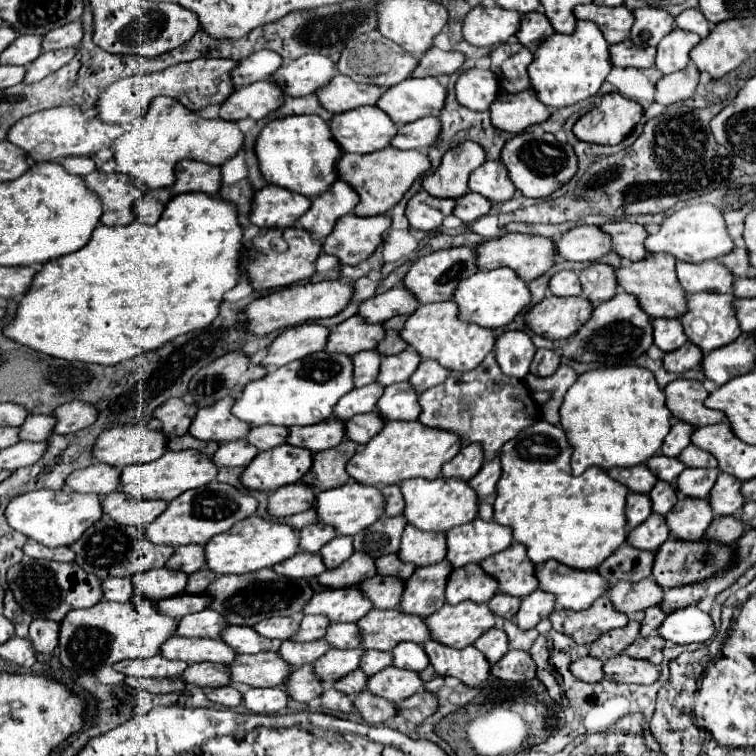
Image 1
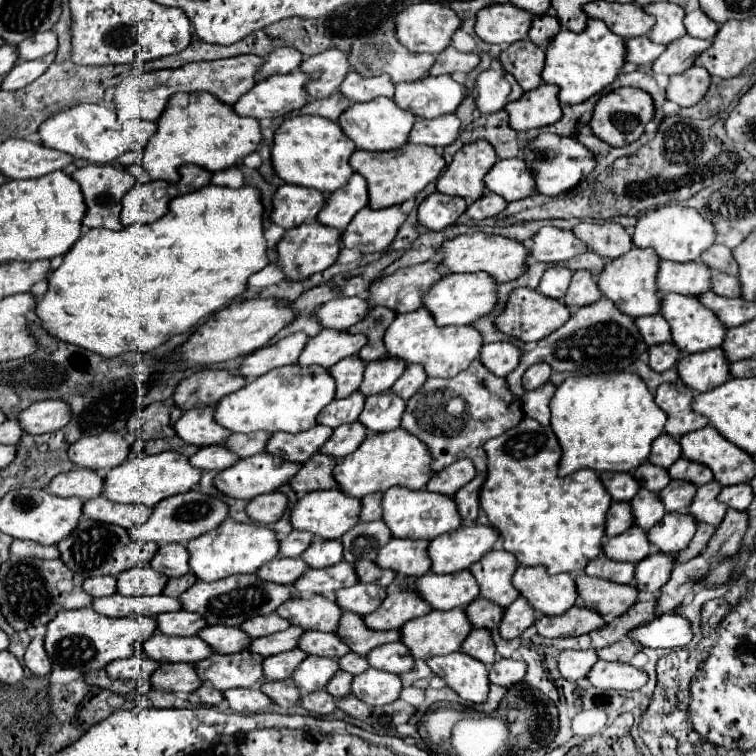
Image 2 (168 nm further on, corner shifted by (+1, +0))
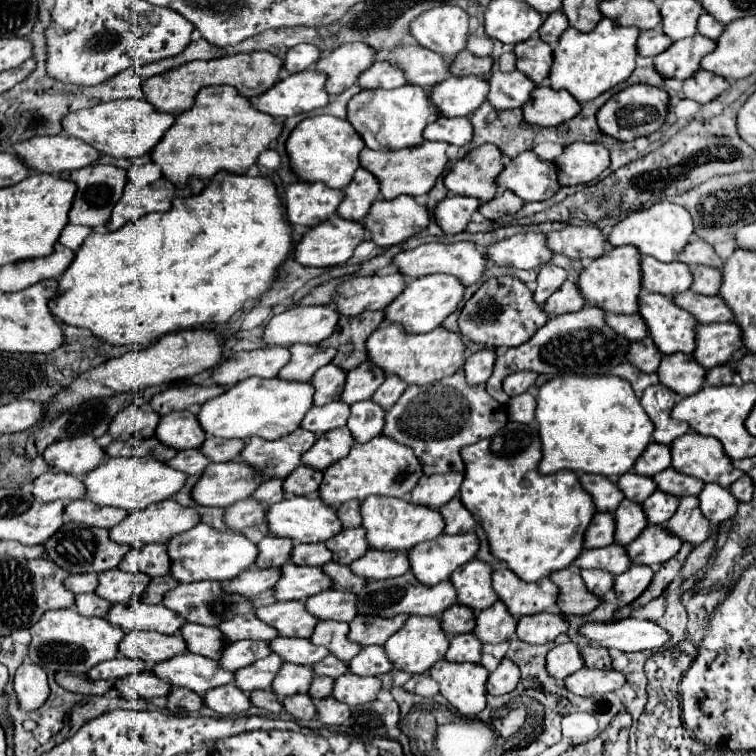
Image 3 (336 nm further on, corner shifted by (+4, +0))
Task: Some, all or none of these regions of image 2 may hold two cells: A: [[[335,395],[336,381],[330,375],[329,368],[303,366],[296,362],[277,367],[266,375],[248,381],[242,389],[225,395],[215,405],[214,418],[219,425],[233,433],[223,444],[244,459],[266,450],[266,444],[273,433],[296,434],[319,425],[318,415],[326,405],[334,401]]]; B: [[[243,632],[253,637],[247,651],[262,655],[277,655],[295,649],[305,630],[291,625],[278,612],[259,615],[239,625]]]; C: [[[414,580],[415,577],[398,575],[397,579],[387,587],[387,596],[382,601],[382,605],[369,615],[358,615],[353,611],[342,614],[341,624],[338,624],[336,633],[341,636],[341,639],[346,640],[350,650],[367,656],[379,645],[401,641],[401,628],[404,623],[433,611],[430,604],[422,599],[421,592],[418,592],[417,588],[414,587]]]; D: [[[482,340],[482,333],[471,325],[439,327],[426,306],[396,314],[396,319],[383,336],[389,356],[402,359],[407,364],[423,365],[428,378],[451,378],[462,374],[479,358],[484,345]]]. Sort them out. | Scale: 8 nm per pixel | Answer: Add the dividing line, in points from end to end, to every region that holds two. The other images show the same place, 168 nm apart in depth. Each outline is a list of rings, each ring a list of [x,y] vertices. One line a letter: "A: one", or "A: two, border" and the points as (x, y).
A: two, border (233, 433), (248, 433), (253, 430), (262, 429), (270, 434)
B: two, border (290, 626), (272, 634), (266, 634), (253, 639)
C: two, border (364, 616), (364, 622), (370, 628), (382, 630), (400, 629)
D: one

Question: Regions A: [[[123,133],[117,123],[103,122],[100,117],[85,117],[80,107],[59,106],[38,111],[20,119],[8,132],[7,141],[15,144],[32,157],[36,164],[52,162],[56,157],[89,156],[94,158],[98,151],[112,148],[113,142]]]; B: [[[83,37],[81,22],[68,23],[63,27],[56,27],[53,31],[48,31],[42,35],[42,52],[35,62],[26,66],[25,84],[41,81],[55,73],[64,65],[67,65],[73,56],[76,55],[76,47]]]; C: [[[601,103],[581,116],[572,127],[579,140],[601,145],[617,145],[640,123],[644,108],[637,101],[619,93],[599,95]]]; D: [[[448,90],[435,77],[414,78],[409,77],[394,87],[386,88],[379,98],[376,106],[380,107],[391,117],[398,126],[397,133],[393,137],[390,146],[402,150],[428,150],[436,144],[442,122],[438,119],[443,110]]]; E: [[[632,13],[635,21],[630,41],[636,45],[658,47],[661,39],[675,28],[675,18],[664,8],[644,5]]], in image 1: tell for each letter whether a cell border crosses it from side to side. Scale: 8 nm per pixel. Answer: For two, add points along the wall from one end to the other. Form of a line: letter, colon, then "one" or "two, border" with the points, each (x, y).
A: one
B: two, border (75, 48), (71, 46), (41, 52)
C: one
D: two, border (437, 116), (423, 116), (411, 122), (401, 123), (398, 126)
E: one

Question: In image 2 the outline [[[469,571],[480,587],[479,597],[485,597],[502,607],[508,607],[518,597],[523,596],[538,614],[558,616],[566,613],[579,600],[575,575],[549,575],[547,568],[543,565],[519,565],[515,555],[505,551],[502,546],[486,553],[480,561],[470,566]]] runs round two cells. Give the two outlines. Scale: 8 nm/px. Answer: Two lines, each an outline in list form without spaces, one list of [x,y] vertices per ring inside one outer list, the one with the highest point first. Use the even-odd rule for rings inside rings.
[[[502,546],[486,553],[469,568],[480,587],[479,597],[485,597],[502,607],[511,605],[521,597],[512,583],[512,576],[518,567],[515,555],[505,551]]]
[[[519,565],[512,576],[512,583],[538,614],[562,615],[579,600],[575,575],[549,575],[543,565]]]

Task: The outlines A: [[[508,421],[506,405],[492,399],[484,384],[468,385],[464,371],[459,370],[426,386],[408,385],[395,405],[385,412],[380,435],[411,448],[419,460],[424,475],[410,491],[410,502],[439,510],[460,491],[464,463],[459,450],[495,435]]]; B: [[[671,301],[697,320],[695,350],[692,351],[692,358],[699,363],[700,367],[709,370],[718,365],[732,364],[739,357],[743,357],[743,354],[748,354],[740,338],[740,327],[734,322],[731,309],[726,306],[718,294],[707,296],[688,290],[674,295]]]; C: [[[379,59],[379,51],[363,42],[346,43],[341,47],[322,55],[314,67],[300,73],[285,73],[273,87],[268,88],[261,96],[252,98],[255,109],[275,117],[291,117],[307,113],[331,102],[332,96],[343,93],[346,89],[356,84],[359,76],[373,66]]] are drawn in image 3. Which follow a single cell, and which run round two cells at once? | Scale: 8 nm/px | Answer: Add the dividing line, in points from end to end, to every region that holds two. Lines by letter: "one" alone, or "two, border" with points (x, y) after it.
A: two, border (462, 472), (450, 470), (446, 473), (424, 475)
B: two, border (733, 321), (700, 322), (698, 324)
C: two, border (313, 67), (327, 76), (325, 89), (331, 96)

